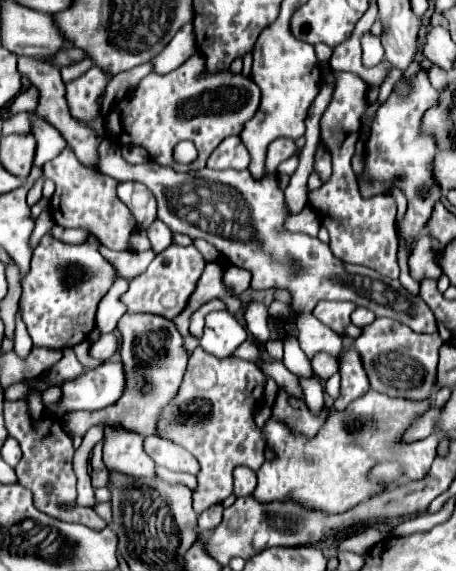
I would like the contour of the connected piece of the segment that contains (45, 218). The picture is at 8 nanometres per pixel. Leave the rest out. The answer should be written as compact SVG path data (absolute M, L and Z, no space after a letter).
M42 210L40 216L36 218L36 226L34 226L34 234L30 236L30 246L38 246L40 238L54 226L52 218L50 218L50 212L48 210Z

